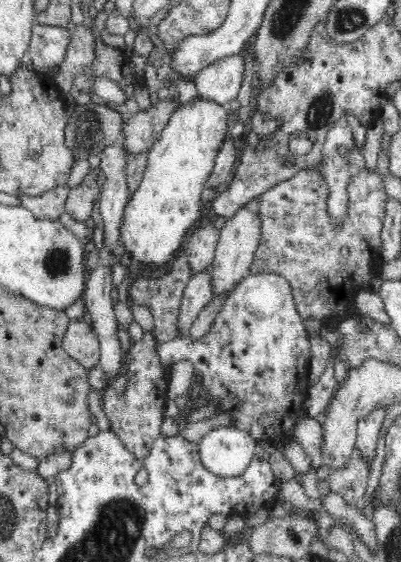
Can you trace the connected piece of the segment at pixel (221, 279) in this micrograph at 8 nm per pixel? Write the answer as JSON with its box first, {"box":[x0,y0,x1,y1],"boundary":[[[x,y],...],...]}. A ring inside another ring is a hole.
{"box":[211,200,261,296],"boundary":[[[256,200],[250,201],[234,215],[226,218],[224,226],[219,229],[219,240],[211,265],[211,276],[213,277],[211,282],[216,295],[227,293],[230,296],[235,286],[249,273],[248,268],[253,262],[256,246],[261,240],[261,216],[254,211],[255,206]]]}

